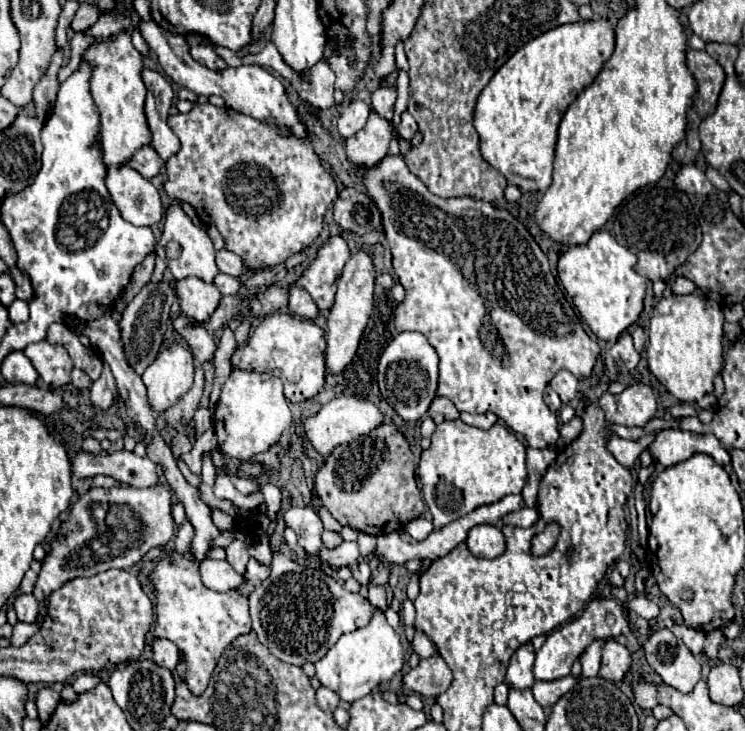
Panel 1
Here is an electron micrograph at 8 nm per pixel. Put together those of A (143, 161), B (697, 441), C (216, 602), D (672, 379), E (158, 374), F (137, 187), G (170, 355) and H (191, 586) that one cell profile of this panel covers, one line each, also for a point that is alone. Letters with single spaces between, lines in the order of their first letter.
A
B
C H
D
E G
F

